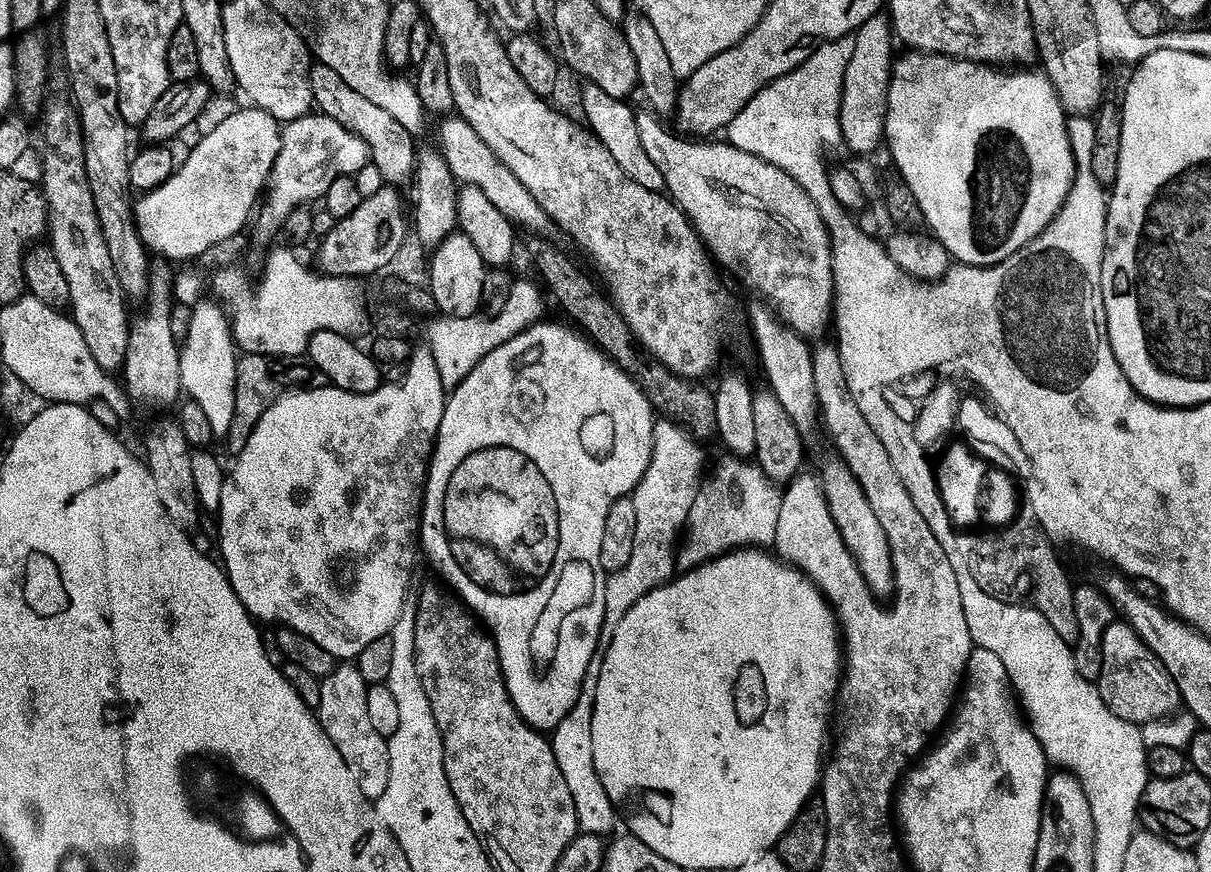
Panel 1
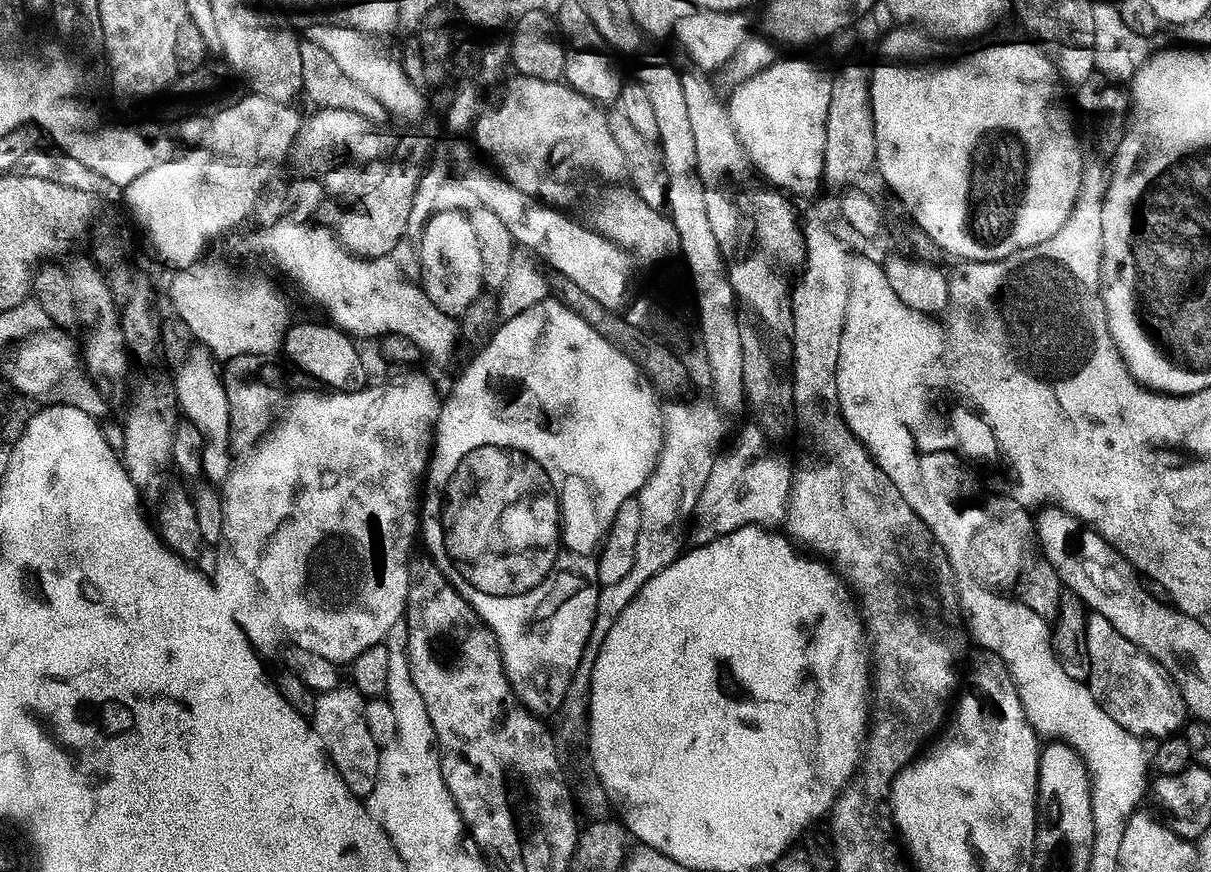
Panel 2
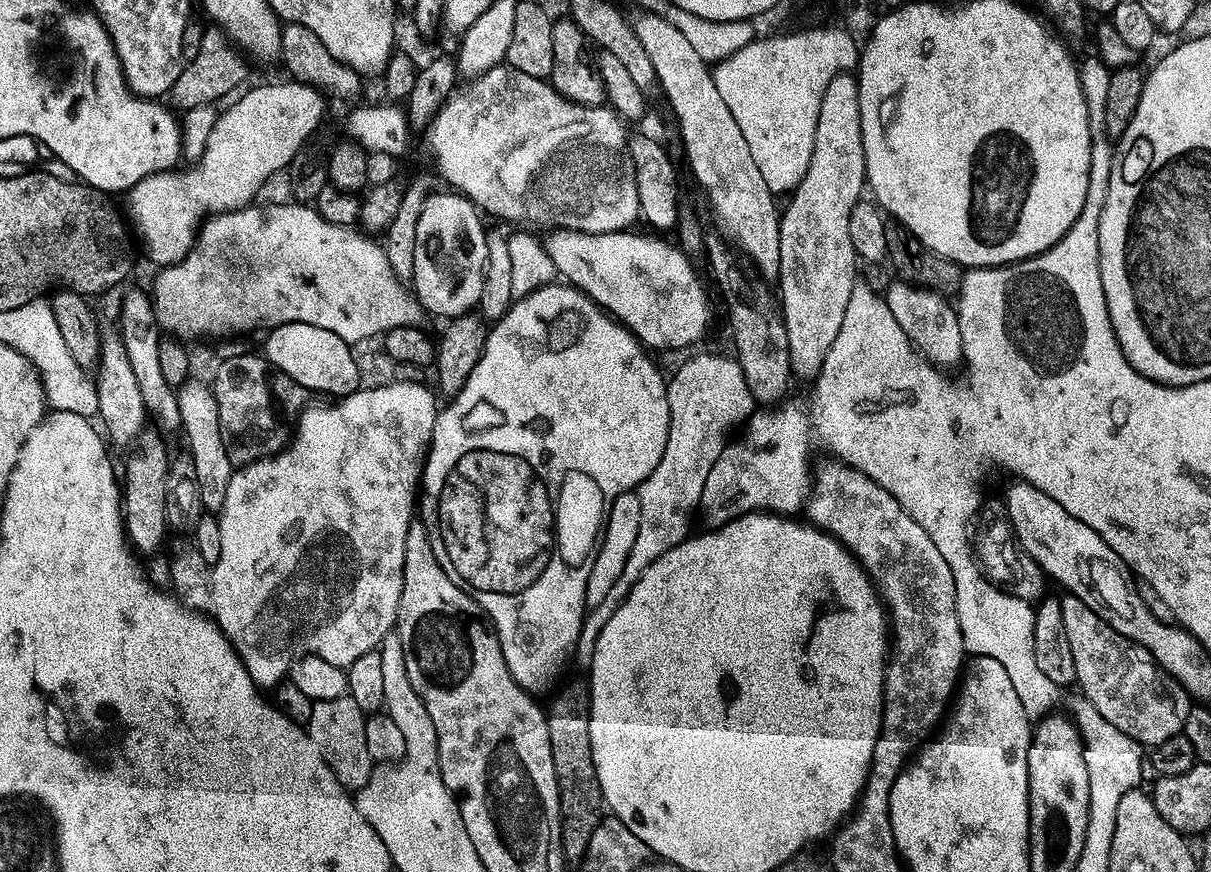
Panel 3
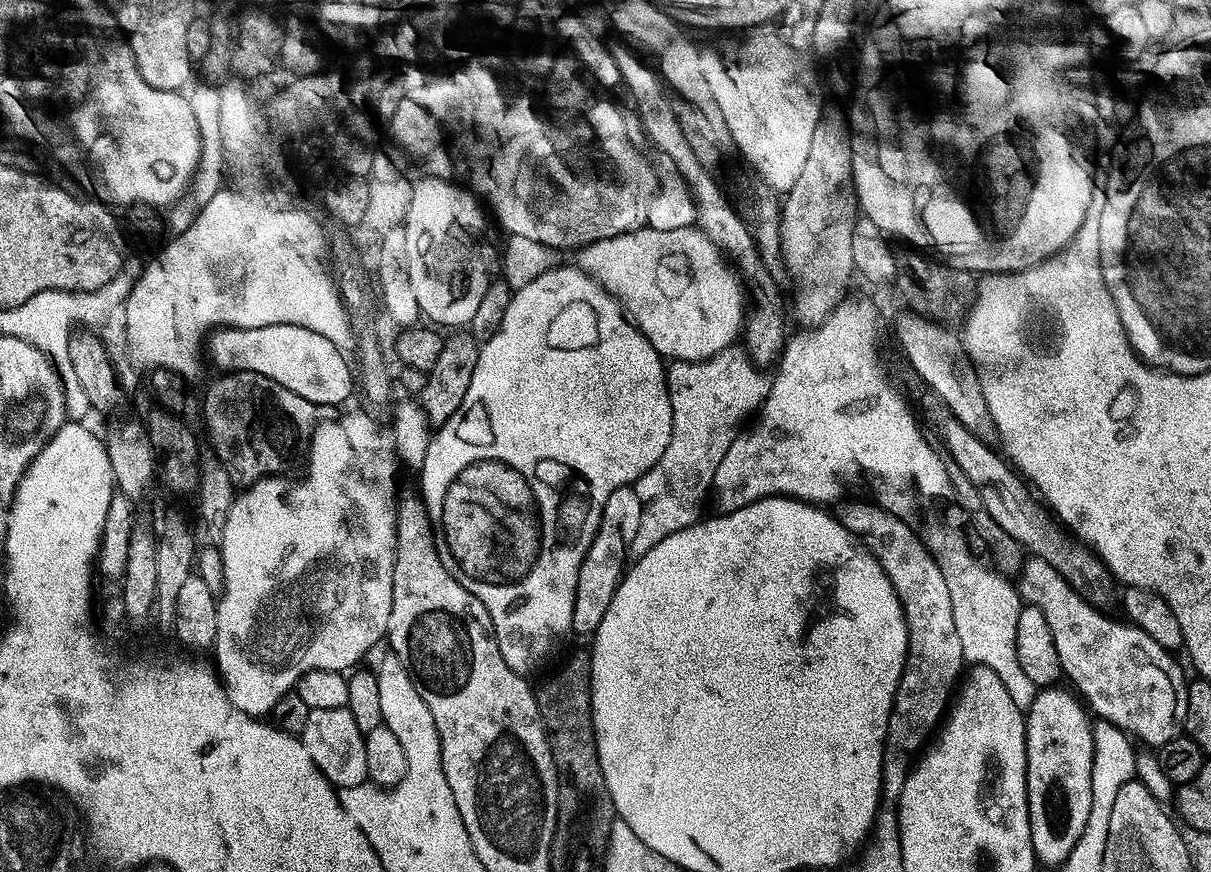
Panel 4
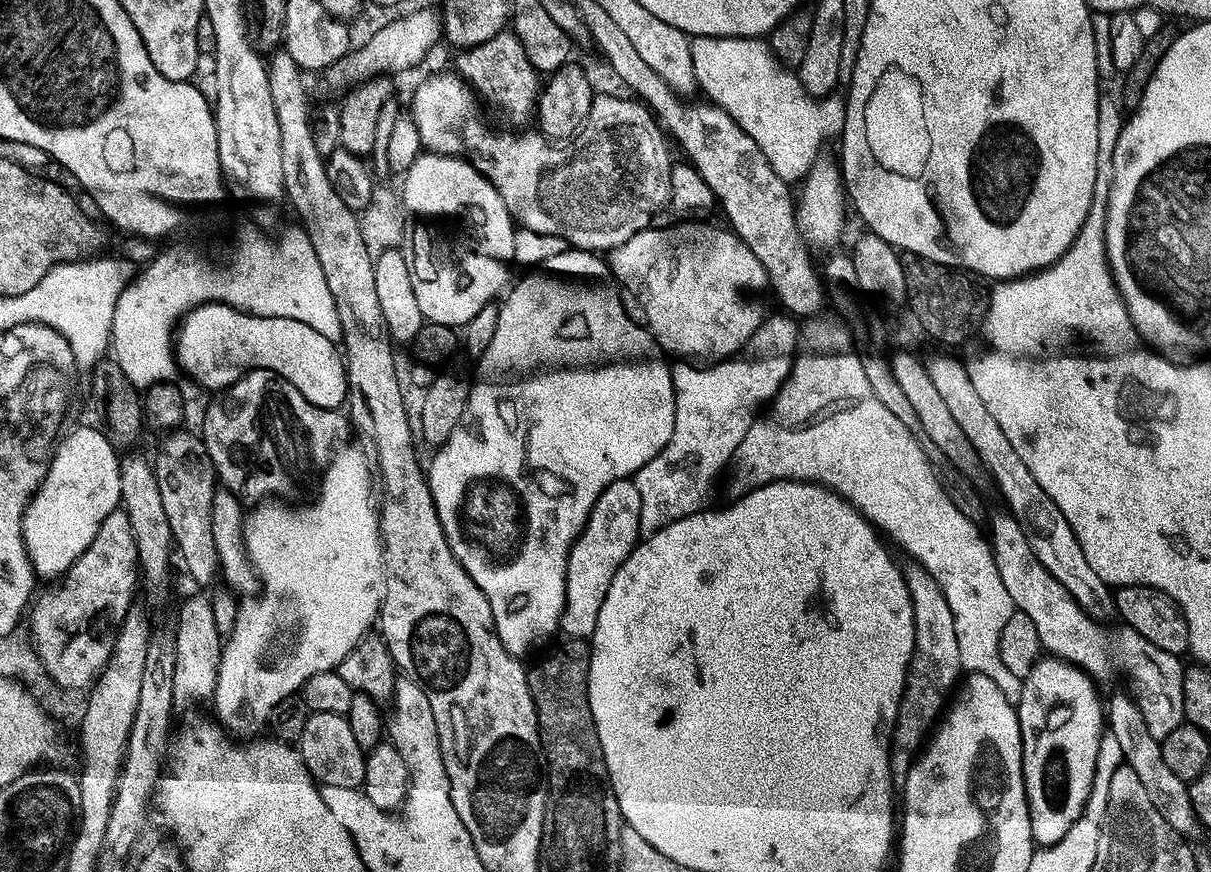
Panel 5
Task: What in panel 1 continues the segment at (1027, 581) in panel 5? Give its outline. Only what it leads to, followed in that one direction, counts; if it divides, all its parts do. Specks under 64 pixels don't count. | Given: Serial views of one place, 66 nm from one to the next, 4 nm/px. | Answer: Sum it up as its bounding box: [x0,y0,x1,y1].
[1098,619,1182,726]

